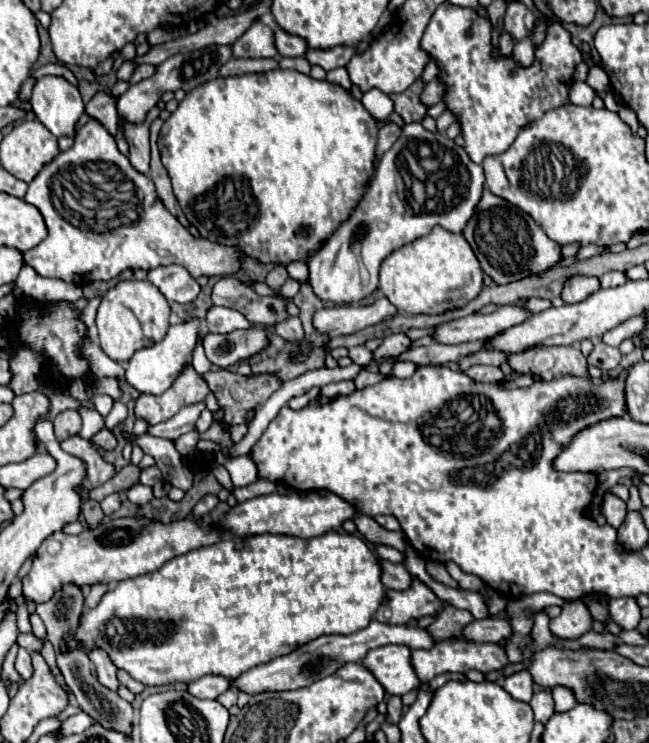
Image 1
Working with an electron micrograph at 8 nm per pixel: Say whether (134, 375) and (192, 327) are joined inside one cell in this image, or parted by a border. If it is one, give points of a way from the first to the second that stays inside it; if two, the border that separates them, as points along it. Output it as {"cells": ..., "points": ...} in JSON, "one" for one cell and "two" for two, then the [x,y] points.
{"cells":"one","points":[[167,361]]}

